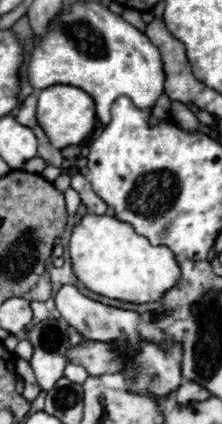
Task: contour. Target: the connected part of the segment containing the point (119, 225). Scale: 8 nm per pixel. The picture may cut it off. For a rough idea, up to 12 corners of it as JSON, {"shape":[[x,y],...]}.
{"shape":[[114,216],[72,230],[72,268],[96,294],[160,300],[180,282],[168,246]]}

